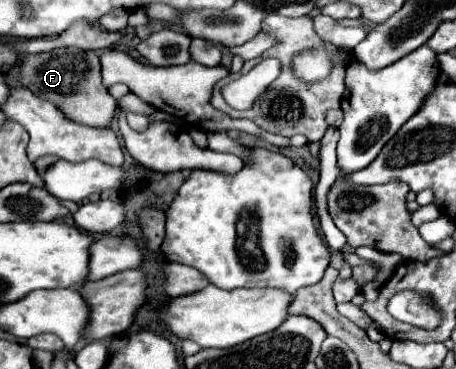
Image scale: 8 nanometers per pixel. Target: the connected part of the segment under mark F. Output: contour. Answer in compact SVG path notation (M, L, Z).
M58 47L38 55L26 55L20 61L20 81L40 99L54 103L64 113L64 117L74 123L104 129L106 125L110 127L110 121L116 113L116 101L102 85L100 59L96 51Z

